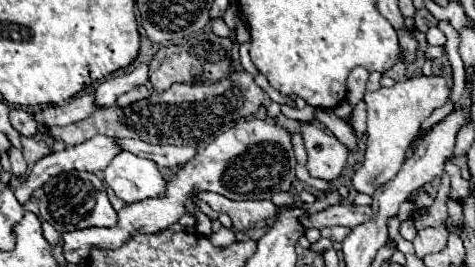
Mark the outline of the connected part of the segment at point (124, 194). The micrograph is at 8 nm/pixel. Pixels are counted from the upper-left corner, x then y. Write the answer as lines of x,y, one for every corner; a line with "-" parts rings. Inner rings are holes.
120,152
104,170
104,182
126,204
164,194
164,178
156,162

